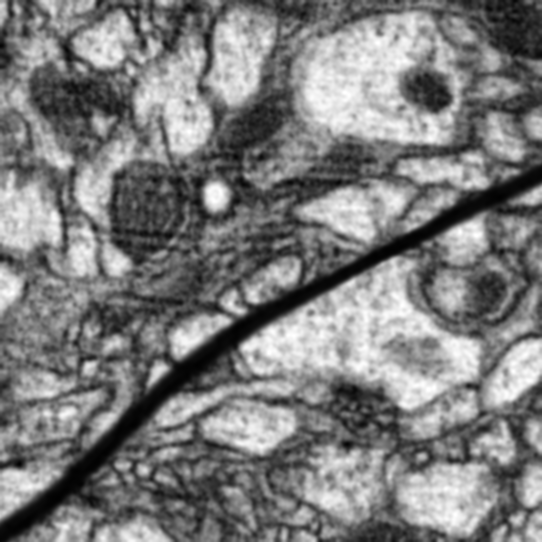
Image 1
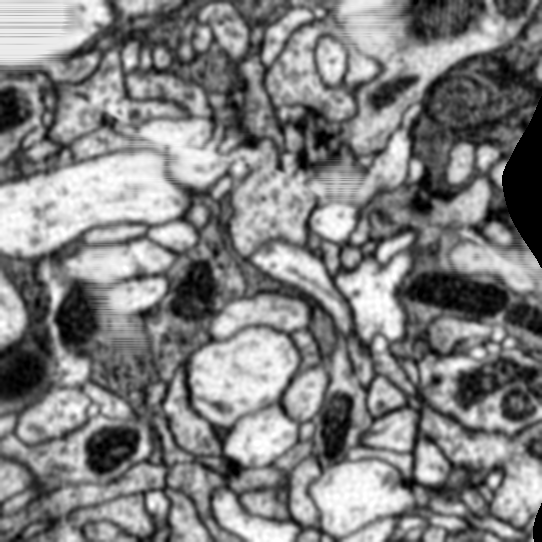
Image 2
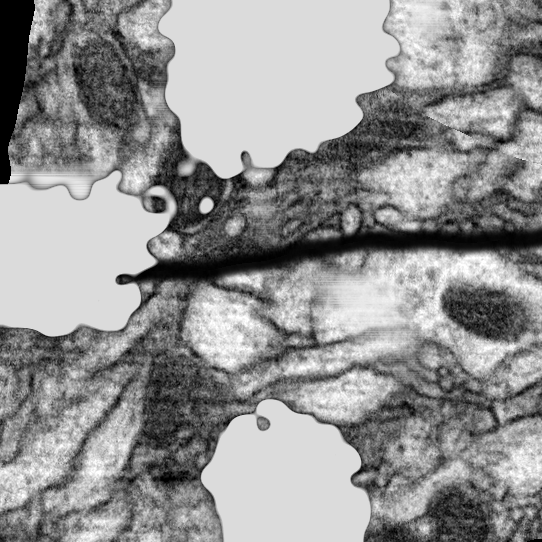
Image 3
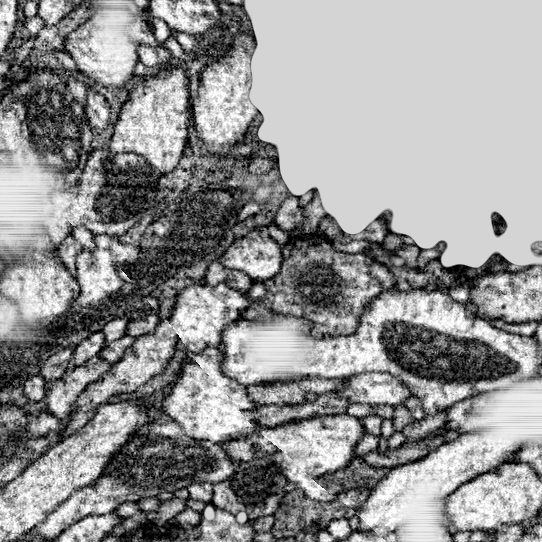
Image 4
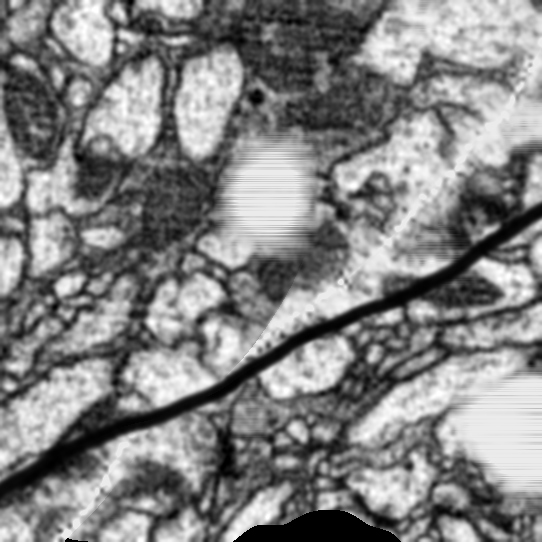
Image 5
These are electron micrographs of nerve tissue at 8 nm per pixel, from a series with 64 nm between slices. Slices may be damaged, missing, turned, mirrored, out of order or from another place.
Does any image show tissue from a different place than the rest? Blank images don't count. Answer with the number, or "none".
2

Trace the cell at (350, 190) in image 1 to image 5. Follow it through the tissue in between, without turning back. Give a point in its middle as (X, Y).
(407, 147)

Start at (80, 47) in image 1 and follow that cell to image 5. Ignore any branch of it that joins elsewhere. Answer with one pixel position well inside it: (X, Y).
(80, 24)

